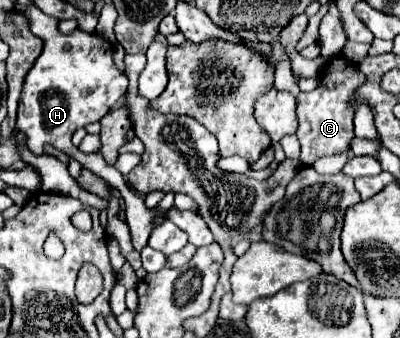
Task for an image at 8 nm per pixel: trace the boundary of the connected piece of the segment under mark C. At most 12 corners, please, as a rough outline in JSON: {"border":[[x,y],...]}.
{"border":[[342,53],[296,97],[300,163],[354,139],[364,73]]}

